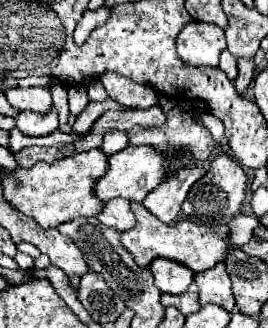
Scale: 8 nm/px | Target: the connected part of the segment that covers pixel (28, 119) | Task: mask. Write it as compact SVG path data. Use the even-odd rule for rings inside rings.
M52 109L50 113L32 113L32 111L22 111L16 115L16 127L24 133L24 135L48 135L52 131L58 129L58 115L56 109Z

